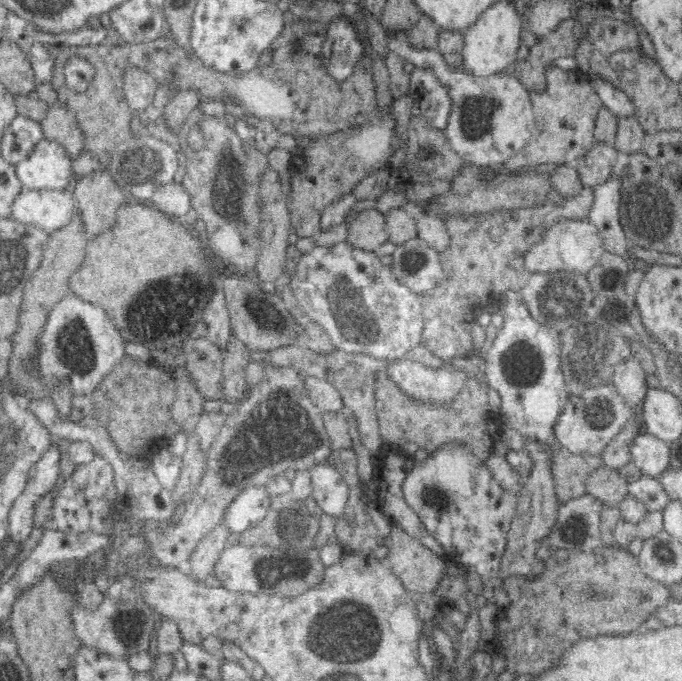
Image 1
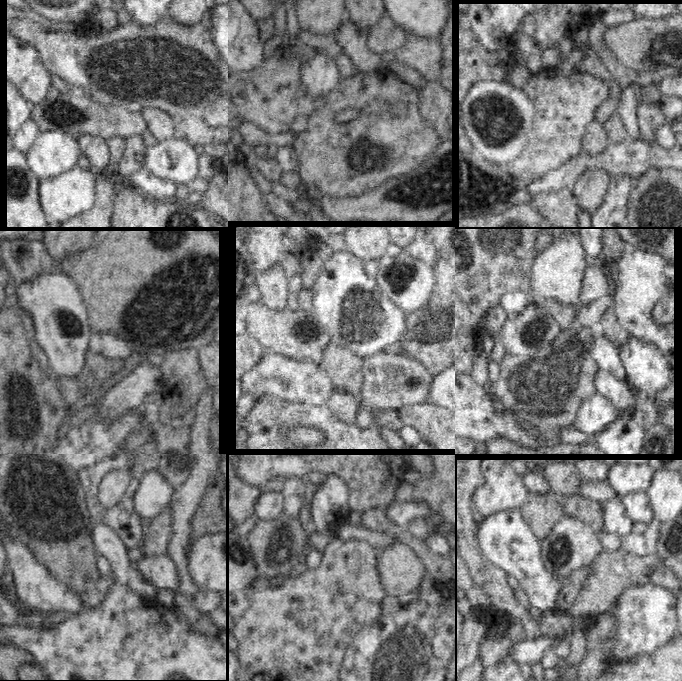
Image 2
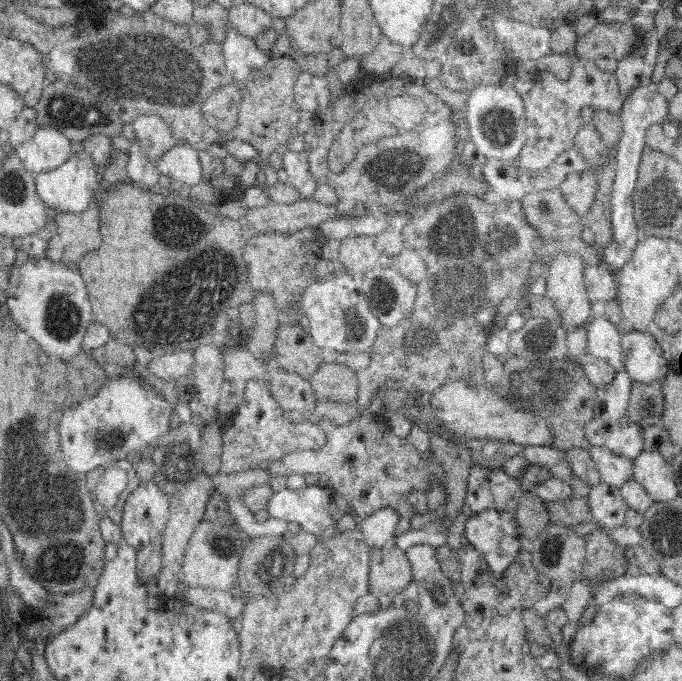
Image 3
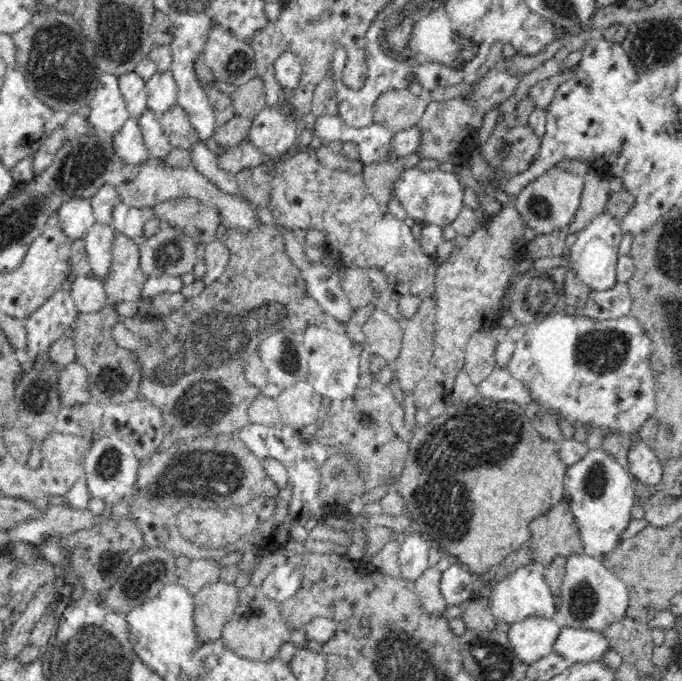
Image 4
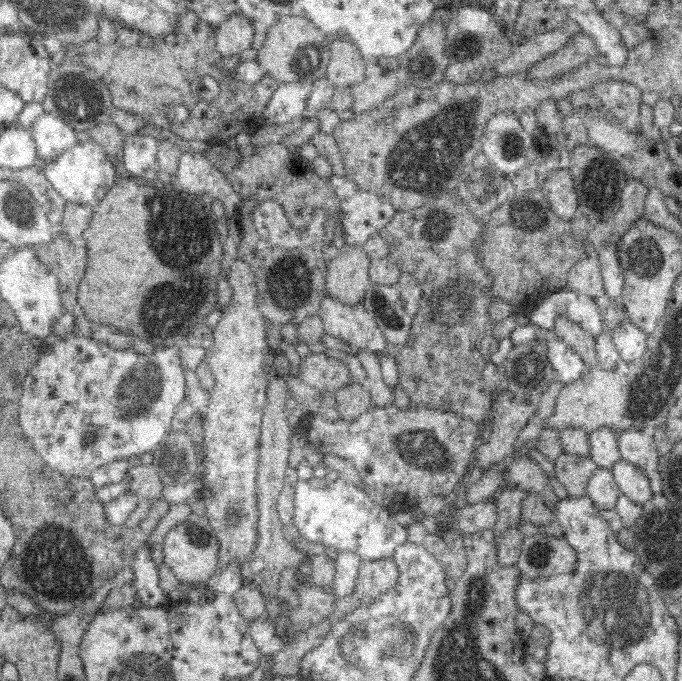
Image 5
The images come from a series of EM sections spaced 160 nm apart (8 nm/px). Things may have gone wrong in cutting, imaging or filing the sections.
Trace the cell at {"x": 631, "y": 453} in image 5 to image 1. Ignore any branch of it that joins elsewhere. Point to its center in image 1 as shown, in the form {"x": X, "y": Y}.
{"x": 681, "y": 522}

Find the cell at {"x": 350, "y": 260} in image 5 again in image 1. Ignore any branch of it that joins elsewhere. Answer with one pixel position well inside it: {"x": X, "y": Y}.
{"x": 368, "y": 231}

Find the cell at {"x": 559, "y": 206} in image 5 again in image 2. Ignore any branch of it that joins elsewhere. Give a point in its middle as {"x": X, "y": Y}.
{"x": 590, "y": 190}

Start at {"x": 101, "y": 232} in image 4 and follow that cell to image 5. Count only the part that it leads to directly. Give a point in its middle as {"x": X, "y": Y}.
{"x": 584, "y": 310}

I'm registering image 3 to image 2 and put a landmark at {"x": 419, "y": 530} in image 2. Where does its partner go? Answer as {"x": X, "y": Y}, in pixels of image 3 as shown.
{"x": 418, "y": 530}

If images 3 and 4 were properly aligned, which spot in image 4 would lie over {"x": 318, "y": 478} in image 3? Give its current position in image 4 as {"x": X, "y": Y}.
{"x": 416, "y": 223}

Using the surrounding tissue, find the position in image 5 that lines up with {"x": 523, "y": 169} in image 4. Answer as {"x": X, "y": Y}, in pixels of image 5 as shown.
{"x": 242, "y": 570}

